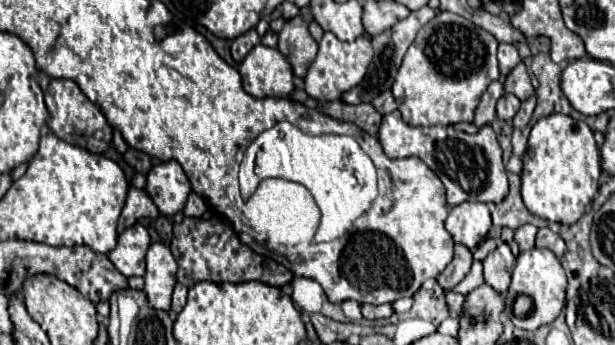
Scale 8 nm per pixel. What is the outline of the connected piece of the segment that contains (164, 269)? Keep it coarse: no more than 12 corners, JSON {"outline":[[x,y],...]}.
{"outline":[[165,243],[147,251],[153,309],[171,309],[177,261]]}

